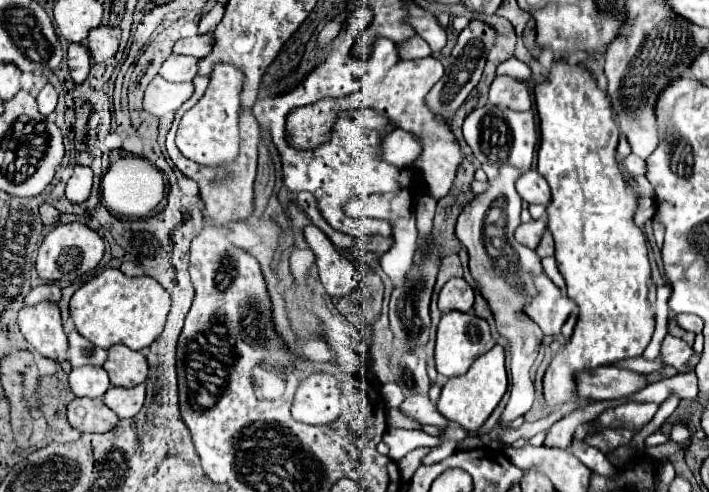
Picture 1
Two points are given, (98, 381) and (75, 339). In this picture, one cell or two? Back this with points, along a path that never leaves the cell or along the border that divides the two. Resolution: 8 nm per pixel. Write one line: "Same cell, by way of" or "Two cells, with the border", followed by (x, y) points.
Two cells, with the border (69, 368), (84, 365), (103, 367)

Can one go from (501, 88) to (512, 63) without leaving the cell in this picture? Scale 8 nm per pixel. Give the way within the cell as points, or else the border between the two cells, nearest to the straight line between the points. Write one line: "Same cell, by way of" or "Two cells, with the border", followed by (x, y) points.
Two cells, with the border (496, 77), (511, 77), (514, 78), (516, 81), (529, 83)

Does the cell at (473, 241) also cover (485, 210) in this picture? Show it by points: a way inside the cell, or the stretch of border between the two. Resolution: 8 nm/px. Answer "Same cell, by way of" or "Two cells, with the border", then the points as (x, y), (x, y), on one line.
Same cell, by way of (475, 224)

